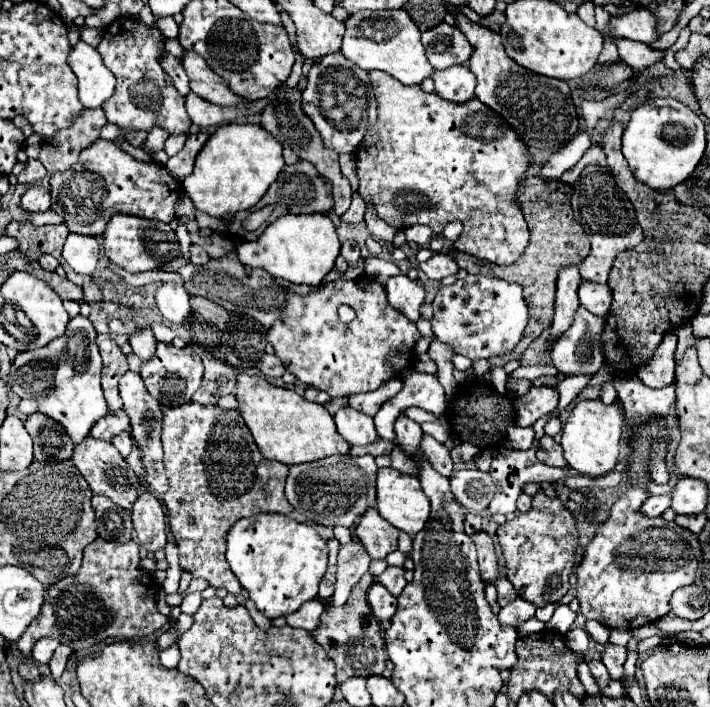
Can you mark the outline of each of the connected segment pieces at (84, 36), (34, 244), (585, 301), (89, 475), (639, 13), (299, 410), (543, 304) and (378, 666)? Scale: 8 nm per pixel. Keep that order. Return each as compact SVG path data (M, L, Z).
M83 27L81 30L80 38L93 47L97 47L100 43L102 36L96 28Z
M11 221L5 227L5 235L17 239L19 241L19 251L23 255L27 255L29 259L39 259L43 253L53 255L61 263L61 267L65 269L69 281L73 281L75 285L83 287L87 283L95 283L93 277L75 273L63 259L62 249L65 239L69 235L69 229L63 223L61 225L35 227L31 223L27 223L27 221Z
M583 281L579 285L579 301L593 315L605 317L611 307L611 289L607 285L593 285L589 281Z
M89 439L85 441L85 445L77 445L75 453L71 457L73 465L79 469L79 473L85 477L85 481L89 483L91 491L97 495L105 495L109 497L115 505L121 505L123 509L131 511L133 503L139 497L139 477L135 475L135 471L127 465L127 461L119 455L119 451L105 441L97 441L97 439Z
M641 7L627 15L612 17L609 29L606 32L600 31L600 33L603 38L613 35L613 37L625 37L625 39L643 41L643 43L651 45L661 37L661 31L657 29L655 23L657 21L653 21L653 13L645 11L645 7Z
M237 375L235 397L239 413L245 419L261 455L265 459L281 461L285 465L299 465L323 459L327 455L345 455L349 443L337 433L335 421L323 405L311 403L291 389L277 387L259 375Z
M527 177L521 183L519 191L519 201L525 213L525 219L530 231L529 246L525 249L525 255L519 257L513 265L503 265L503 267L487 267L485 261L479 261L477 257L469 257L465 253L455 253L455 261L461 269L467 273L489 273L493 277L505 279L505 281L515 281L523 285L525 289L525 301L529 305L529 323L525 327L525 337L519 341L517 349L513 349L507 355L497 357L501 363L507 363L511 359L521 359L523 351L527 345L537 339L553 319L553 303L555 303L555 281L557 275L563 267L577 265L589 255L589 237L581 229L581 225L573 219L573 209L571 209L571 185L559 181L559 179L541 179L541 177Z
M365 573L361 581L353 587L349 601L343 607L329 607L321 615L321 625L313 631L313 637L321 647L327 651L327 655L333 659L337 667L337 683L345 683L351 677L371 677L381 675L385 671L385 641L381 639L381 625L373 617L373 611L367 603L367 591L373 585L375 577L371 573Z

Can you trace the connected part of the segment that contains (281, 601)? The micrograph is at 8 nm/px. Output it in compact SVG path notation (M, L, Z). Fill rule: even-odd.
M257 513L251 517L239 519L227 531L227 561L231 571L239 579L239 583L249 591L251 601L257 609L269 619L287 617L295 613L305 601L317 597L319 581L327 569L327 541L319 537L319 533L303 523L297 523L281 513Z

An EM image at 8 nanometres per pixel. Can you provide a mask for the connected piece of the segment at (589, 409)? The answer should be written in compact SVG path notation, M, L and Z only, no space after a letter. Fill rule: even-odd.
M601 399L577 403L561 431L561 447L565 451L567 465L589 477L599 477L613 471L619 457L623 419L623 407L617 401L611 405L605 405Z

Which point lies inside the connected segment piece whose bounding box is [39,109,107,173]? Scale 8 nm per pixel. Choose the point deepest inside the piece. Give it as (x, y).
(62, 152)

